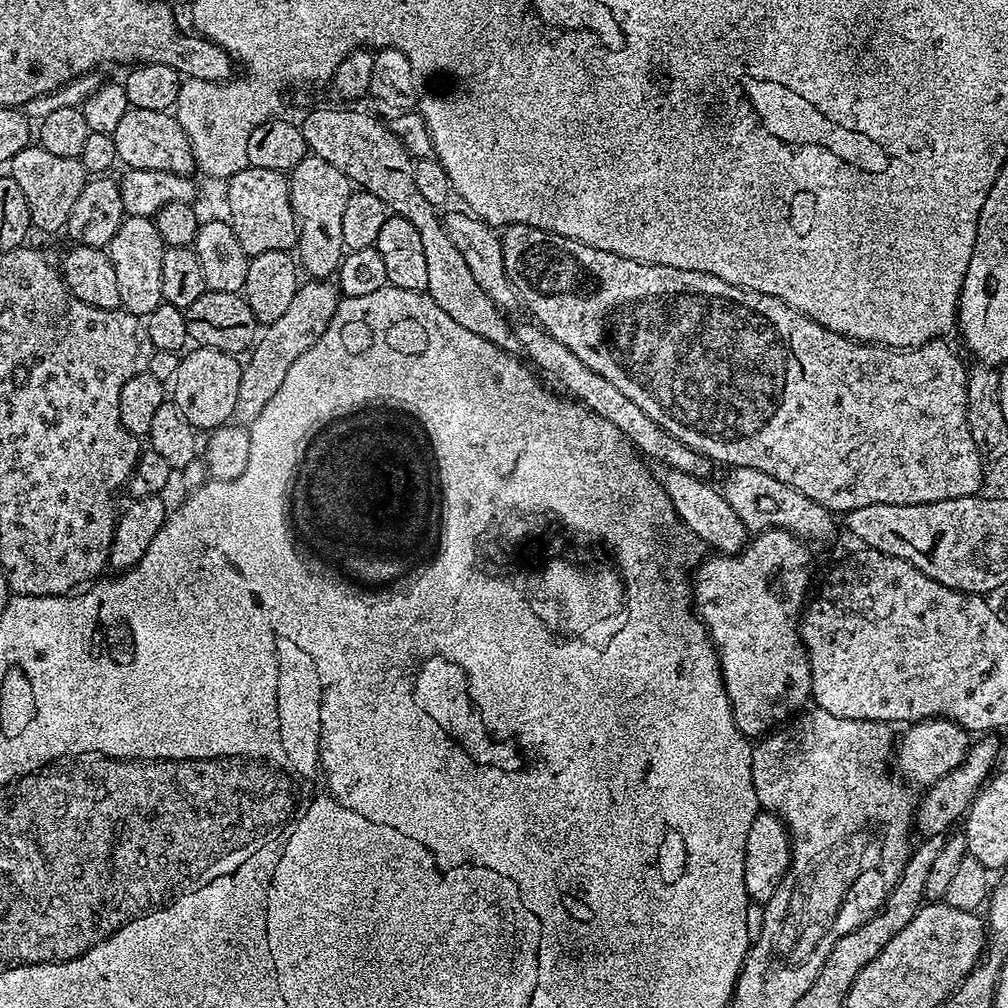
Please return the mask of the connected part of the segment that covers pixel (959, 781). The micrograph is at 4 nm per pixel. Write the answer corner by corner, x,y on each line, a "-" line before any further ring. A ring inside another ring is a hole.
984,734
979,737
980,740
971,745
966,754
966,758
950,774
941,776
935,784
927,789
928,792
918,804
918,811
914,821
914,828
917,833
921,832
921,837
944,836
949,831
948,827
952,823
963,821
968,807
972,804
981,788
988,783
997,767
996,759
1000,756
1000,744
996,741
997,737
992,734

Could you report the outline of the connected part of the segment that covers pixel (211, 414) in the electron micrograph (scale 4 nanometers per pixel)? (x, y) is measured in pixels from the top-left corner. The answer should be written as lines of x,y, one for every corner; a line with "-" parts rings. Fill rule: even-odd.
196,346
191,350
180,356
178,374
170,388
171,399
186,414
186,422
198,430
220,428
236,416
241,361
233,353
213,348

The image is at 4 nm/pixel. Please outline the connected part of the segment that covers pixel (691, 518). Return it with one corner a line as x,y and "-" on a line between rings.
657,467
654,472
656,481
664,487
670,502
674,506
676,516
687,526
689,532
701,545
709,544
712,550
720,554
735,554
744,549
750,539
748,528
734,514
730,502
720,493
719,487
713,486
708,480
699,480
690,474
682,474
682,470

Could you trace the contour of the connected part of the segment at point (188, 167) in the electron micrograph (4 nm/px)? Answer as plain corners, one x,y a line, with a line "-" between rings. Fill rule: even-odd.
129,106
111,136
117,161
124,164
125,169
166,170
179,176
192,176
197,171
194,150
190,150
190,138
186,138
186,130
182,130
171,111
138,110

